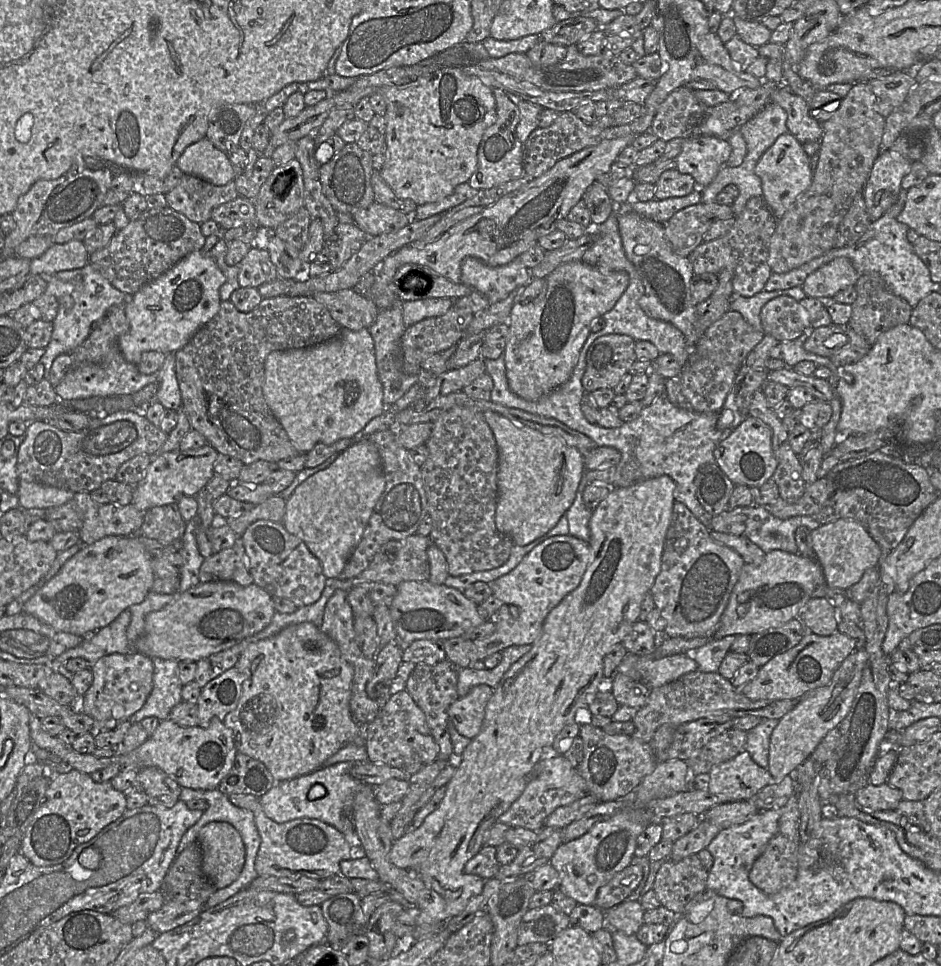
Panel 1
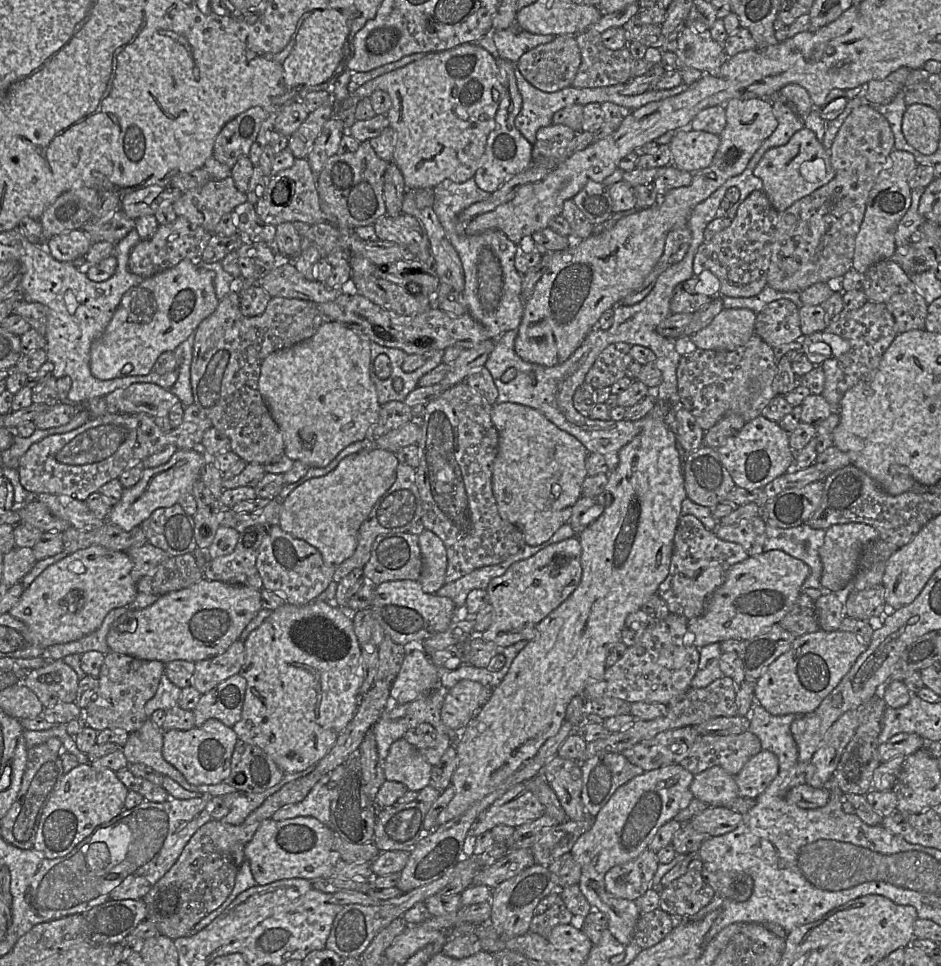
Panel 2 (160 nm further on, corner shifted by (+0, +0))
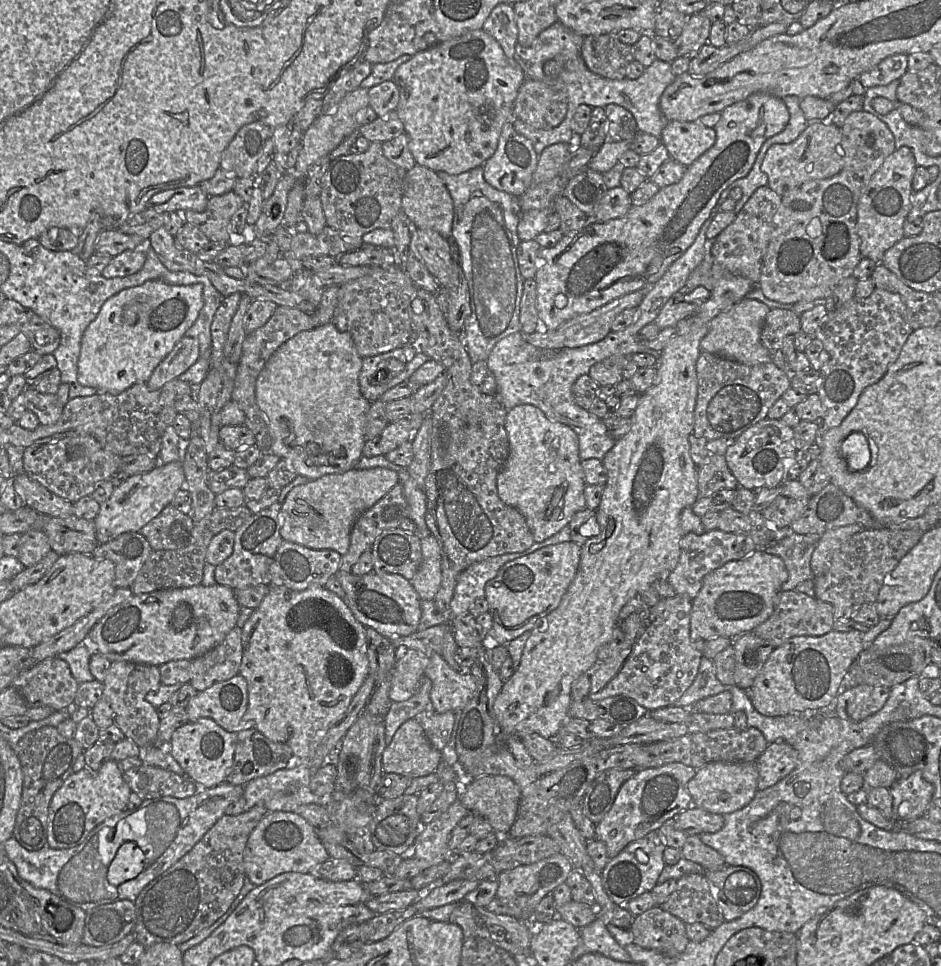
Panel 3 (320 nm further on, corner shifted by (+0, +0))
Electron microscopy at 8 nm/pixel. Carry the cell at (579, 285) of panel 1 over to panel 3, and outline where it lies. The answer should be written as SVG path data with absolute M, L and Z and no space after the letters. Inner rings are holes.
M755 93L748 96L744 100L727 106L721 112L721 118L713 128L716 132L716 141L714 145L686 168L685 174L679 182L659 189L657 194L642 205L632 205L628 212L621 217L611 219L607 222L589 221L583 229L564 235L556 245L548 248L540 248L539 267L534 278L537 287L537 311L540 319L540 327L547 330L555 330L562 323L580 314L591 312L625 294L642 289L648 289L651 285L656 283L664 275L671 264L681 257L683 253L693 244L702 225L711 216L721 193L735 180L747 176L763 143L768 138L780 133L787 126L789 117L789 111L783 99L767 93Z

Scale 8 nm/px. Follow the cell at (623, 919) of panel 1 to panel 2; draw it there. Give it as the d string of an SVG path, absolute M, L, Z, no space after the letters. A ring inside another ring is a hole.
M671 764L635 776L618 787L594 817L593 825L582 834L570 853L581 866L578 886L593 910L608 916L608 929L621 944L634 939L636 923L641 915L633 900L617 898L606 891L604 877L608 870L634 860L647 848L657 831L694 798L690 785L694 775L679 764Z

